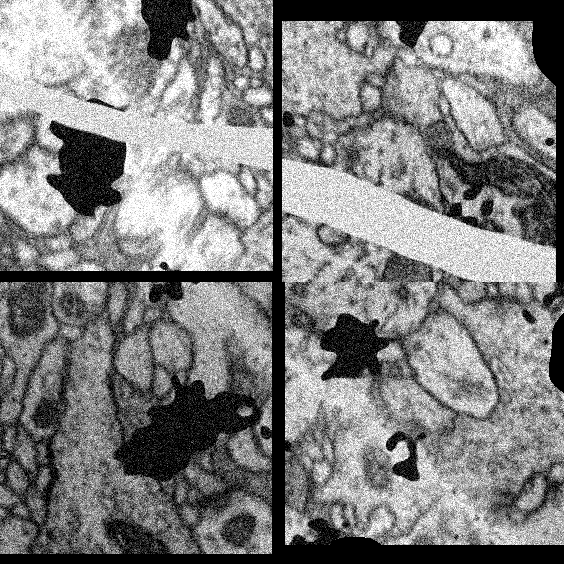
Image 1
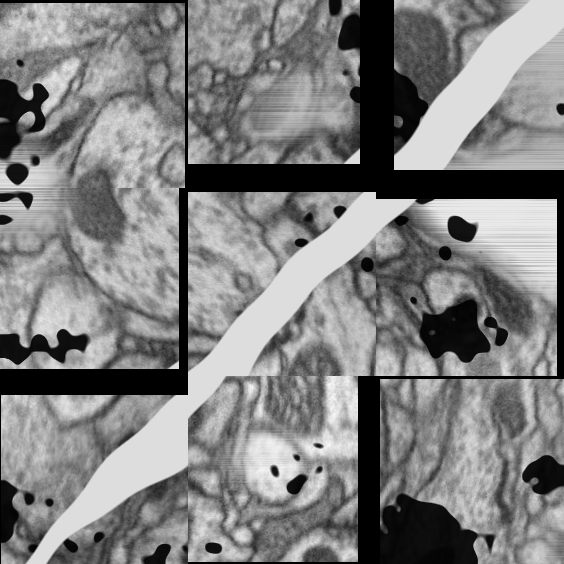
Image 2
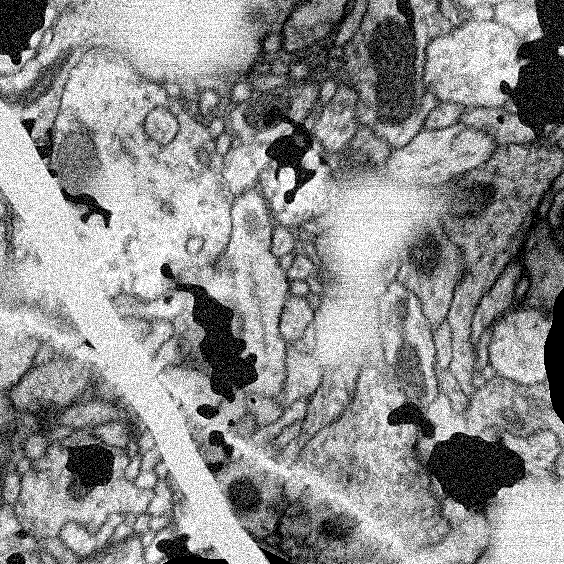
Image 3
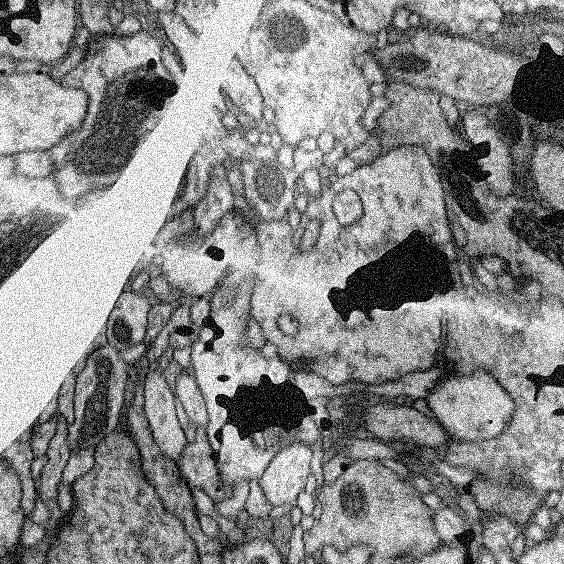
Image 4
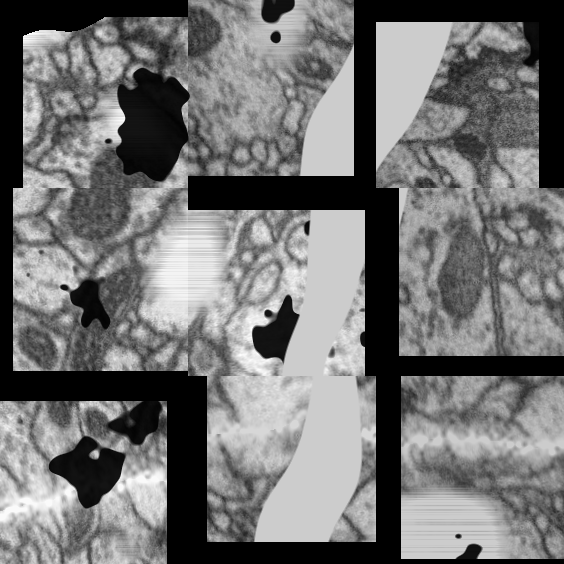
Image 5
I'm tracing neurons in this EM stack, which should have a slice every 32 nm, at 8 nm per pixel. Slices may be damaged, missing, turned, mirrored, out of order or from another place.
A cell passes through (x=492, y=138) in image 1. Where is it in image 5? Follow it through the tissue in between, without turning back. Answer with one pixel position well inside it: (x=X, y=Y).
(x=464, y=172)

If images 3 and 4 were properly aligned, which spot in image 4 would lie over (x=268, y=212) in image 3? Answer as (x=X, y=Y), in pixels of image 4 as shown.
(x=219, y=281)

